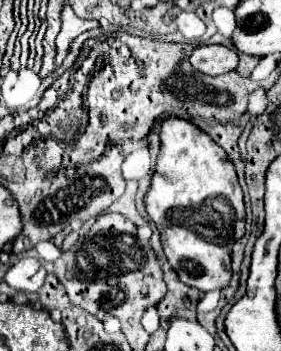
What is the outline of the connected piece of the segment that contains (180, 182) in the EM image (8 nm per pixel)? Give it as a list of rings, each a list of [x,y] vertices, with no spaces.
[[[164,119],[160,141],[156,173],[144,195],[146,213],[158,227],[164,255],[180,281],[200,291],[222,289],[232,277],[232,243],[244,235],[244,201],[234,165],[224,149],[188,119]]]

